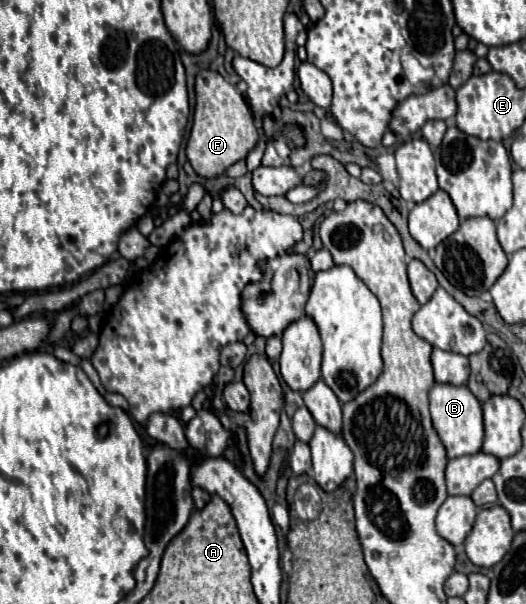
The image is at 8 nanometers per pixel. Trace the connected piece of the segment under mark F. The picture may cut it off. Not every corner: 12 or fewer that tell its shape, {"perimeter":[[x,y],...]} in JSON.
{"perimeter":[[196,76],[186,156],[220,176],[246,158],[258,132],[236,86]]}

